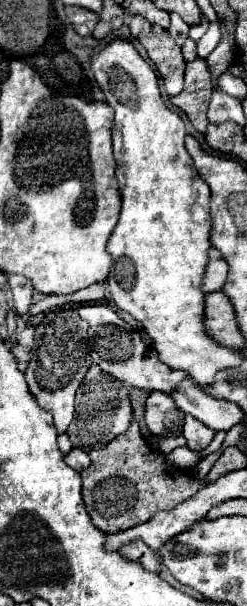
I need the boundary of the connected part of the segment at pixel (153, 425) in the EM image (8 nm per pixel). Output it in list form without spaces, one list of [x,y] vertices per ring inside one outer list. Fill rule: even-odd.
[[[152,392],[146,398],[146,426],[154,436],[180,436],[184,412],[176,408],[164,392]]]

